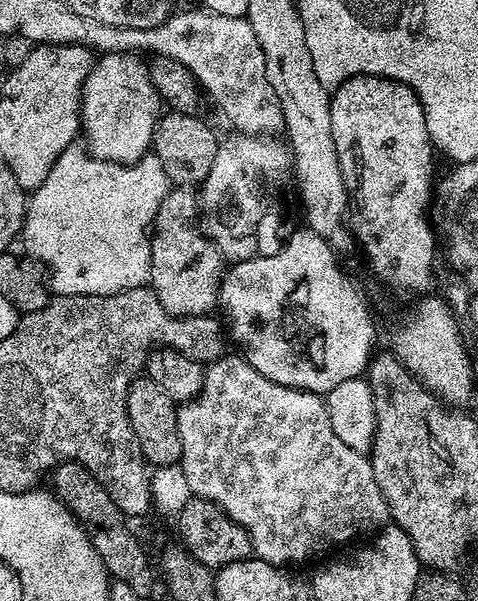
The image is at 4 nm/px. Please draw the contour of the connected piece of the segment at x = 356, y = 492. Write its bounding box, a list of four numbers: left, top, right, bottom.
[178,353,390,568]

